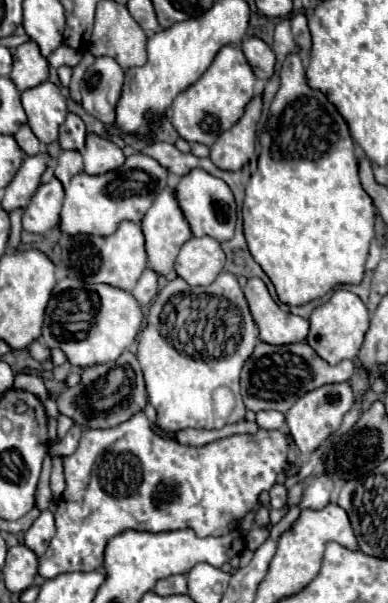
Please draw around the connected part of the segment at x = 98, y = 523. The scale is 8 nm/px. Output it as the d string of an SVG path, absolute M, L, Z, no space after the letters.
M135 414L129 422L111 430L83 430L79 448L63 458L67 488L55 510L57 534L39 558L39 574L43 578L57 578L67 572L99 570L105 544L123 530L167 532L191 528L197 536L229 534L229 526L235 520L243 520L249 512L261 508L261 492L275 484L277 472L289 468L289 444L291 438L283 430L259 430L257 434L233 434L205 446L183 446L155 434L145 414Z

